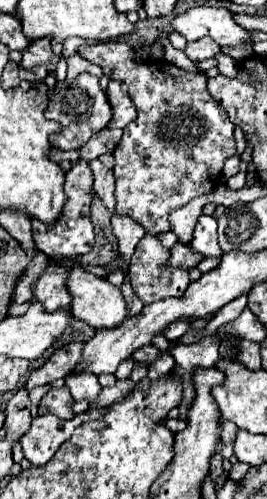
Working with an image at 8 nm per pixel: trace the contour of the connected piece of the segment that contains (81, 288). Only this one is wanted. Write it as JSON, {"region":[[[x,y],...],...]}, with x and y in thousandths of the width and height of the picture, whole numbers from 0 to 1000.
{"region":[[[281,527],[258,543],[258,555],[251,555],[251,583],[266,591],[266,627],[318,643],[326,651],[341,651],[348,659],[423,659],[431,651],[453,651],[468,639],[476,639],[476,611],[461,603],[461,591],[453,591],[453,579],[416,571],[401,559],[378,559],[378,555],[356,555],[348,547],[318,543],[296,527]]]}

